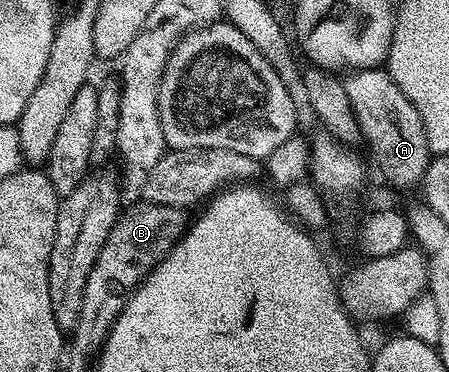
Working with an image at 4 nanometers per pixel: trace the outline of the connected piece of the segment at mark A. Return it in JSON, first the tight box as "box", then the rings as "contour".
{"box":[344,67,431,190],"contour":[[[384,67],[359,68],[350,71],[344,77],[344,82],[347,90],[347,102],[351,102],[351,110],[355,110],[355,122],[360,139],[363,144],[365,140],[374,162],[377,163],[378,170],[385,175],[384,183],[396,190],[416,189],[424,178],[424,172],[431,159],[427,134],[423,130],[423,118],[419,118],[419,110],[415,110],[415,106],[409,101],[407,94],[403,94],[403,90],[399,90],[399,86]]]}

